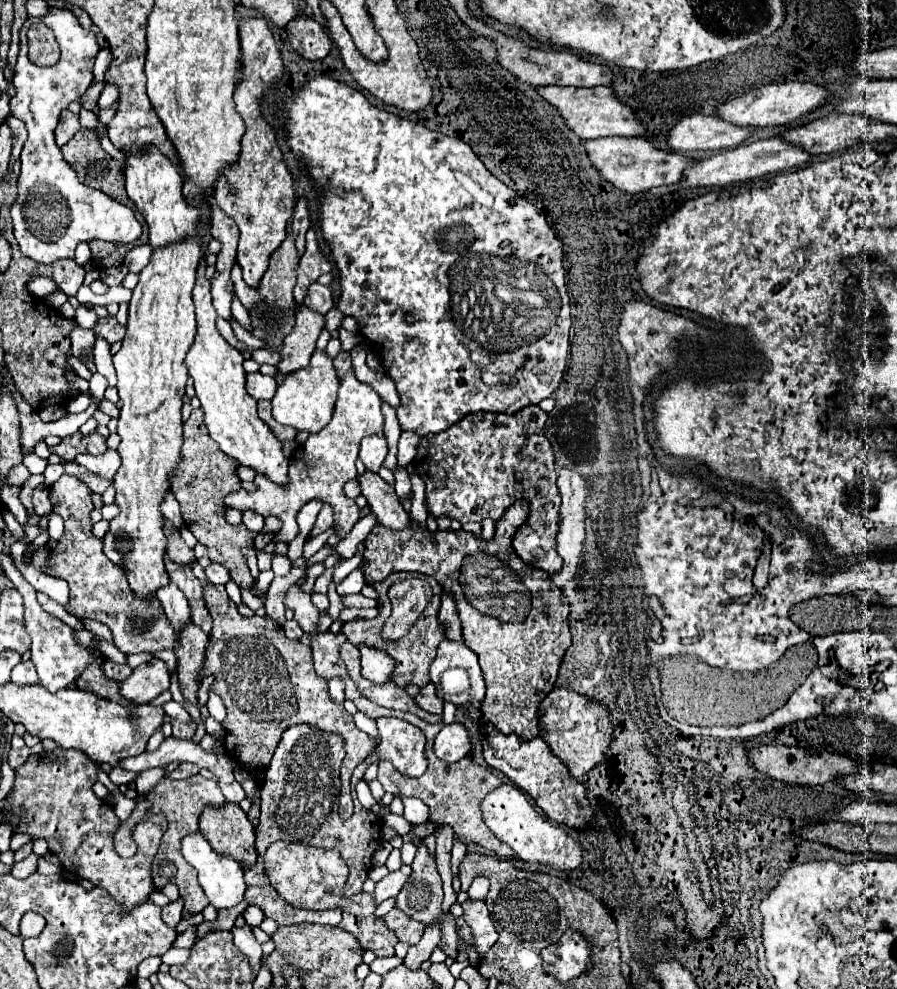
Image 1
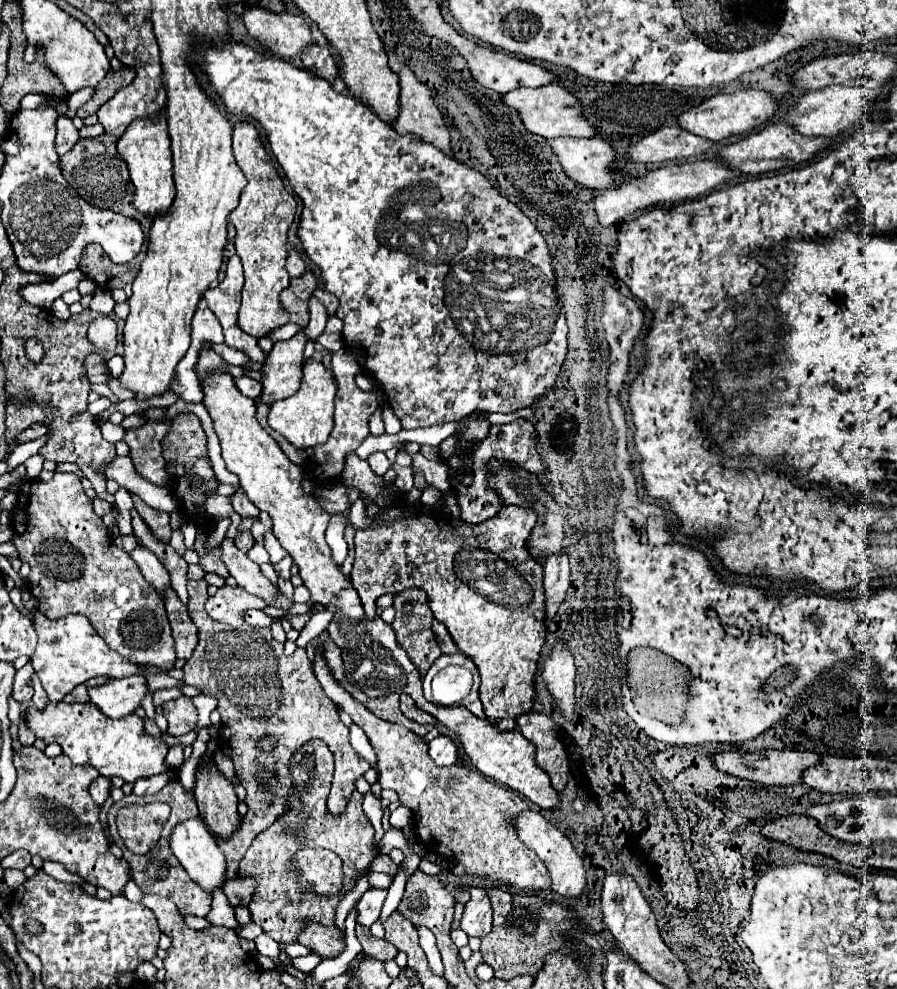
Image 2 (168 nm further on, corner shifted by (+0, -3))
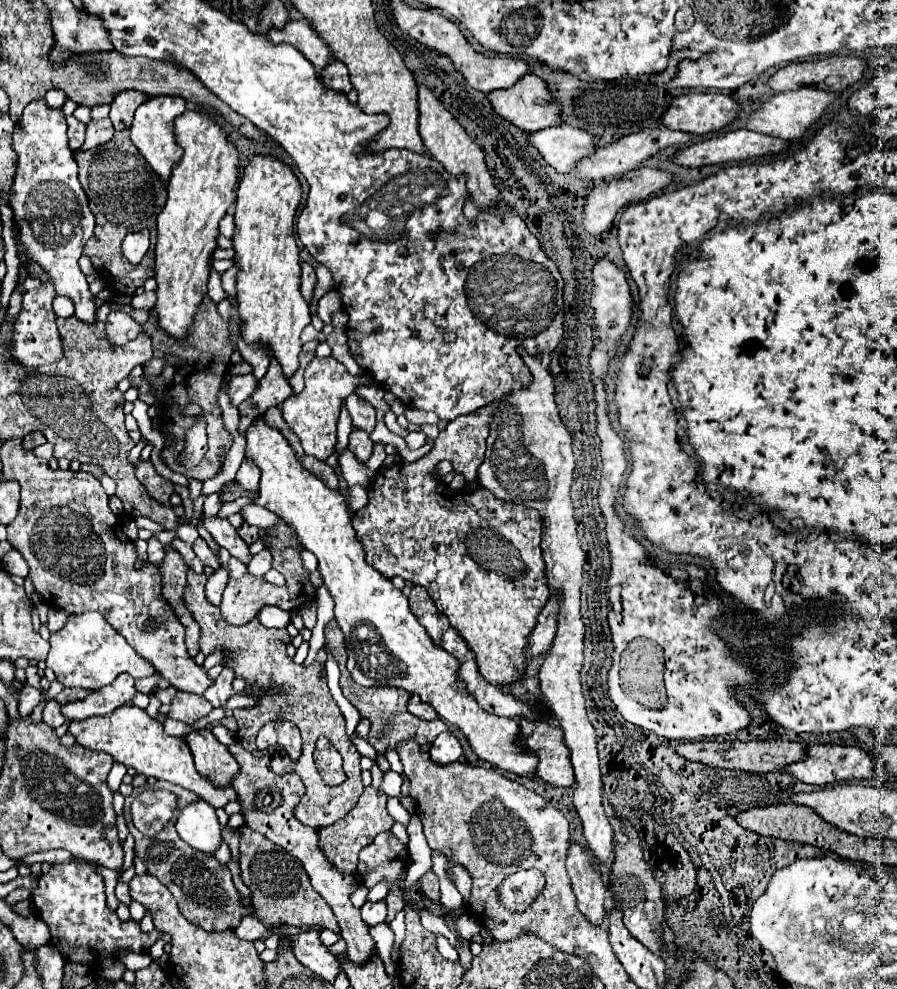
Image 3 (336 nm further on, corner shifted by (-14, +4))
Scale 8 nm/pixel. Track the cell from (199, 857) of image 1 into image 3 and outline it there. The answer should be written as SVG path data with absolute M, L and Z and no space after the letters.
M196 800L180 812L176 830L186 844L206 854L214 854L214 850L222 842L216 810L204 800Z

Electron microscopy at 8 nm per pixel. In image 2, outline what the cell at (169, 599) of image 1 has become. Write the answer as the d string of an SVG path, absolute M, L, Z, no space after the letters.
M144 547L134 549L130 553L130 557L136 561L136 565L140 565L142 575L156 587L156 591L162 597L162 593L166 593L166 589L170 587L170 577L166 573L166 569L160 565L160 561L148 549L144 549Z

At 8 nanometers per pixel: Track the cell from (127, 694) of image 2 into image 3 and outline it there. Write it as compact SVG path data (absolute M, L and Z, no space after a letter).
M120 674L112 684L90 692L82 700L66 702L60 710L66 720L86 720L90 716L108 716L118 706L132 704L132 696L136 694L134 678L128 674Z

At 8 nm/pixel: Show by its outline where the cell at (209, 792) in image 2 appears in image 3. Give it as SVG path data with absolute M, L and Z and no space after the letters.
M192 730L184 736L184 740L194 756L200 774L208 774L208 778L216 786L226 786L232 782L238 772L238 764L228 752L228 748L222 746L210 730Z

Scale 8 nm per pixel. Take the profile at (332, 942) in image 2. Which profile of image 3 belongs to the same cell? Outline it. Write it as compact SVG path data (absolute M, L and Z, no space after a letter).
M244 826L240 830L240 854L242 882L252 892L252 904L256 908L256 916L260 922L272 928L280 924L320 924L334 932L340 930L330 906L312 888L306 870L282 846L276 846L274 842L264 838L264 834Z

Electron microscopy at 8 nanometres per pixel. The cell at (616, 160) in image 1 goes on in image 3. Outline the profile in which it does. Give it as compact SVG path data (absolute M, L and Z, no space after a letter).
M550 126L528 134L528 142L542 154L544 162L558 172L568 172L576 160L592 154L594 140L588 132L572 126Z

